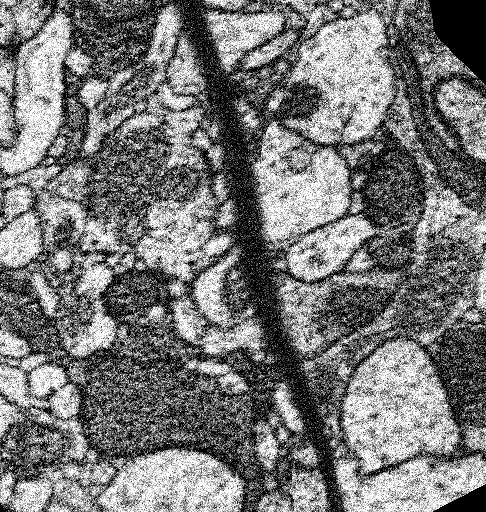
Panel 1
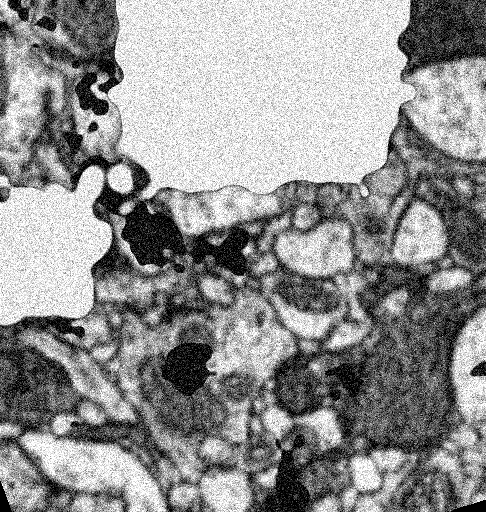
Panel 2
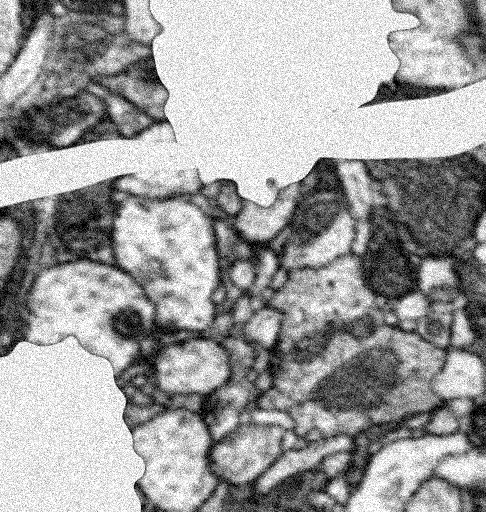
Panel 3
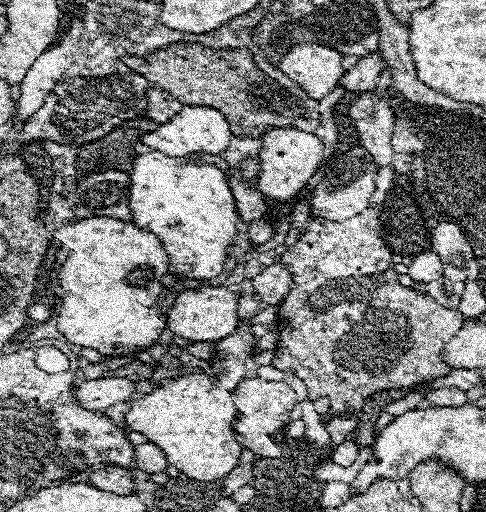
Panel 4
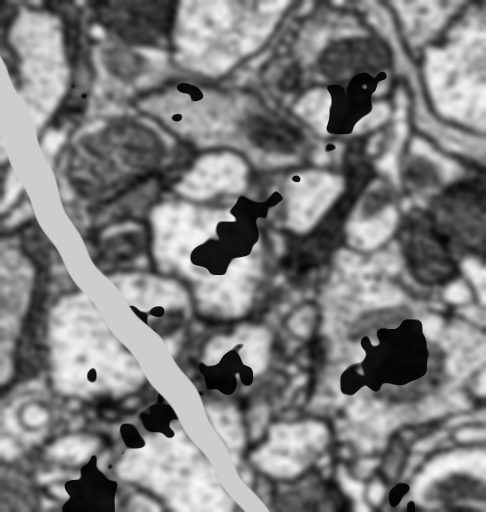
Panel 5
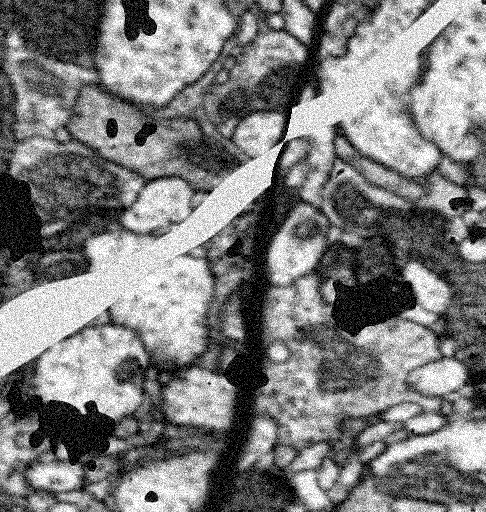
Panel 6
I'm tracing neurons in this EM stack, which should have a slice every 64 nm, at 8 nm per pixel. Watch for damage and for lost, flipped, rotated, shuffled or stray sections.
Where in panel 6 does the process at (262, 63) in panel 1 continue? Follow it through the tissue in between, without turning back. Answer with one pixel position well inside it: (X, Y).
(60, 475)

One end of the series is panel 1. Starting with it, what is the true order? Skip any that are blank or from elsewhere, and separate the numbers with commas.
1, 2, 3, 4, 5, 6

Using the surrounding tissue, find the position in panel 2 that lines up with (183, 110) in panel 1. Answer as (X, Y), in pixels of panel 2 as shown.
(121, 334)

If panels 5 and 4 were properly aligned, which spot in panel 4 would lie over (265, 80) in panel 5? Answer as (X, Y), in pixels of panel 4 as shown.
(252, 38)

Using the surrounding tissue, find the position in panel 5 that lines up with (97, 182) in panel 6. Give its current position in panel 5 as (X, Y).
(153, 151)

